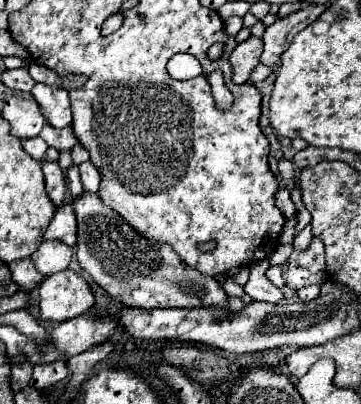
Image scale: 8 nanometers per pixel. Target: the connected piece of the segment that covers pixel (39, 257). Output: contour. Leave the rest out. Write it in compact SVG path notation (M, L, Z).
M53 240L53 242L41 242L41 246L33 252L31 260L43 276L49 276L65 270L71 262L71 256L73 256L73 250L67 244Z

